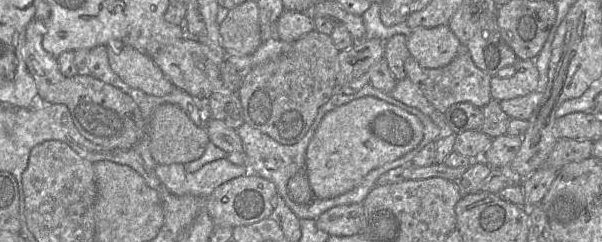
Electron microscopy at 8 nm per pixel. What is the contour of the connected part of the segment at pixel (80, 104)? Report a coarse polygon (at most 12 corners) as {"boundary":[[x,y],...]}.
{"boundary":[[34,16],[22,49],[38,95],[80,134],[127,149],[146,138],[132,97],[88,74],[65,77]]}

